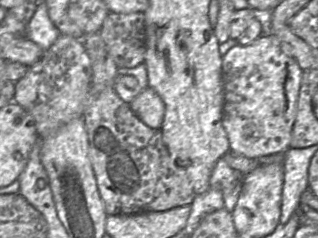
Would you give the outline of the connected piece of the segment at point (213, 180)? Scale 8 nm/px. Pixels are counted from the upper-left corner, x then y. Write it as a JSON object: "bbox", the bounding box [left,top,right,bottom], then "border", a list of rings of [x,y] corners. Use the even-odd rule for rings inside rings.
{"bbox":[210,158,244,212],"border":[[[220,158],[210,177],[210,188],[216,188],[223,194],[224,208],[232,212],[237,204],[244,174],[231,168],[224,158]]]}

